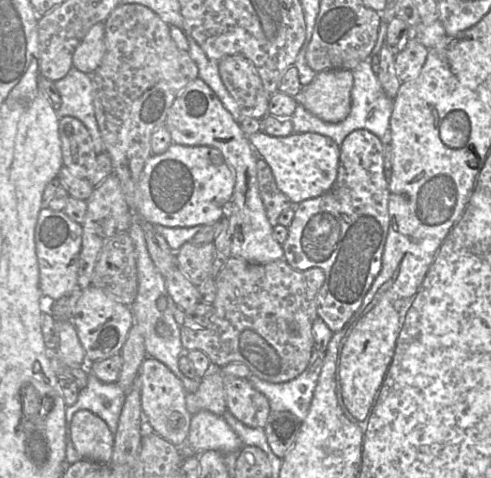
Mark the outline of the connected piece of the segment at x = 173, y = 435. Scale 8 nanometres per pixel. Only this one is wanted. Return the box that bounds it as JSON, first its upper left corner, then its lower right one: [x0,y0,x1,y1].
[138,357,192,446]

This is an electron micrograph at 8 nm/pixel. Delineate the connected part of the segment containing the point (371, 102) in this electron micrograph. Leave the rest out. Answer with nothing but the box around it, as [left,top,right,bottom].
[291,56,394,146]

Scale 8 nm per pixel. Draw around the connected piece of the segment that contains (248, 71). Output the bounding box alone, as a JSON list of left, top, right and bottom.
[218,54,270,119]

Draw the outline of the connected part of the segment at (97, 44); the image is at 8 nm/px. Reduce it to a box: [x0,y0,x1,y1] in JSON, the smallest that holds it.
[73,24,105,75]

